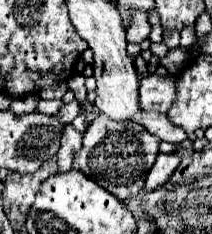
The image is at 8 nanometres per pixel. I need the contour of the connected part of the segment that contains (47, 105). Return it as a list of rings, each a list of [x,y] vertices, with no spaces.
[[[39,100],[37,112],[41,112],[41,114],[49,114],[49,116],[55,116],[61,108],[63,108],[63,100]]]

